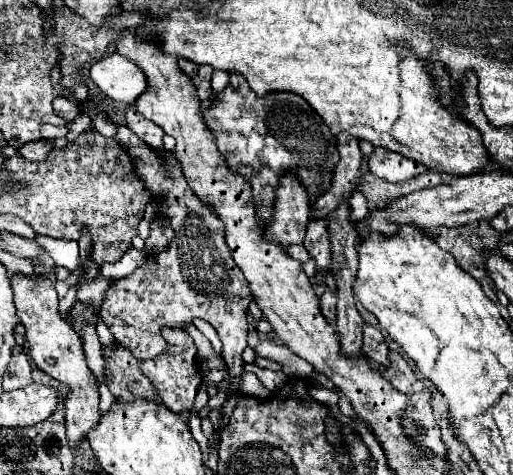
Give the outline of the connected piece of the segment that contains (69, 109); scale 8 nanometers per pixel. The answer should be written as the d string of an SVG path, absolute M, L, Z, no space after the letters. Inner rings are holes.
M57 97L57 101L53 101L53 109L55 109L55 113L57 113L59 117L63 117L65 121L73 121L73 119L81 113L81 109L79 109L75 103L65 101L65 97Z

